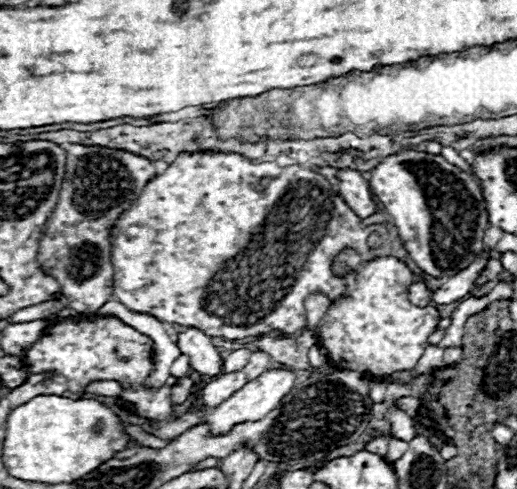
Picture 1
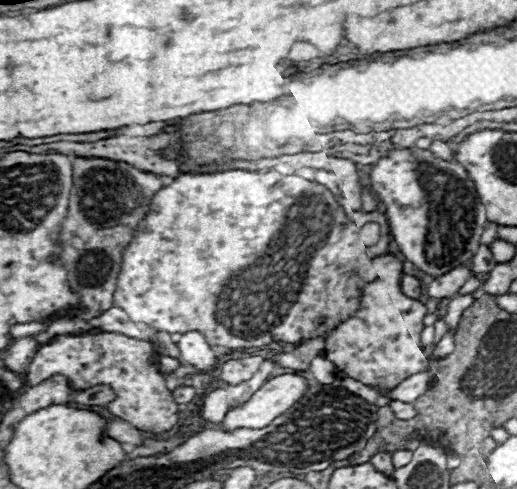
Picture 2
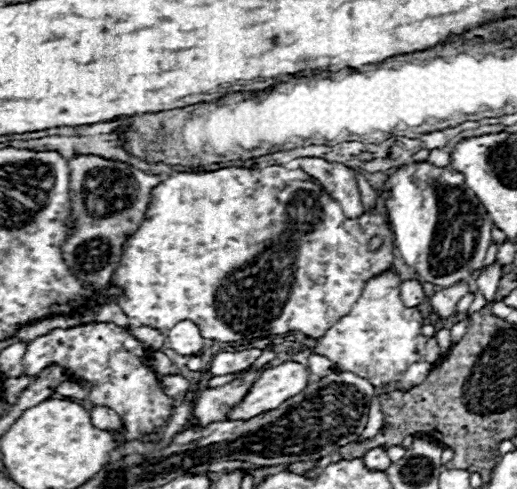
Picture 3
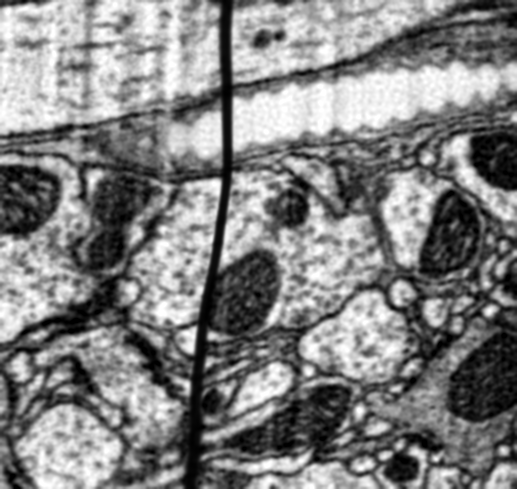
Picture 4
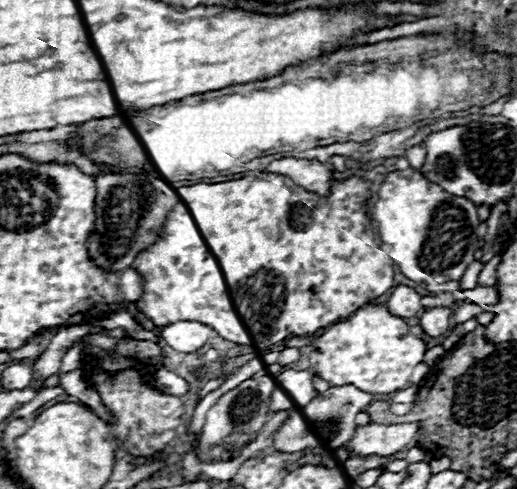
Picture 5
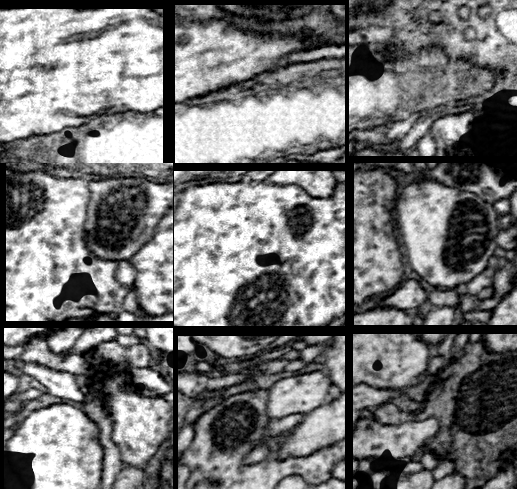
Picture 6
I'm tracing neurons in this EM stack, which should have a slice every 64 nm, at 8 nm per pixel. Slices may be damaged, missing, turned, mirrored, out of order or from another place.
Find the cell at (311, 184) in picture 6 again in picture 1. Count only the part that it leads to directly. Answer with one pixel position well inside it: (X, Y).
(354, 189)

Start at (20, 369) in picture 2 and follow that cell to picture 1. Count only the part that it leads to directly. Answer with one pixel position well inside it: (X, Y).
(16, 339)

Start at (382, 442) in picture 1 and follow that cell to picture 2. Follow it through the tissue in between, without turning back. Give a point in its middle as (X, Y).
(382, 461)

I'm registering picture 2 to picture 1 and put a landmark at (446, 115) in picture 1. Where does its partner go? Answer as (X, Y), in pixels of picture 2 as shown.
(441, 107)

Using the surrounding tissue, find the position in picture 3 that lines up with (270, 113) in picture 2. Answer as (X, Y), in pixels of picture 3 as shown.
(265, 105)

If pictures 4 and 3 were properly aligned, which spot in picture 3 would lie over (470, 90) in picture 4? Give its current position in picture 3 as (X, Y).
(477, 90)

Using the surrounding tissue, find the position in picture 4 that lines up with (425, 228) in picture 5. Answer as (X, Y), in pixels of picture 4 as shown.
(431, 228)

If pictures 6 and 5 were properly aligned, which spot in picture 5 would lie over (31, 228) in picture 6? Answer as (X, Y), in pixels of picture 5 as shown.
(38, 232)

